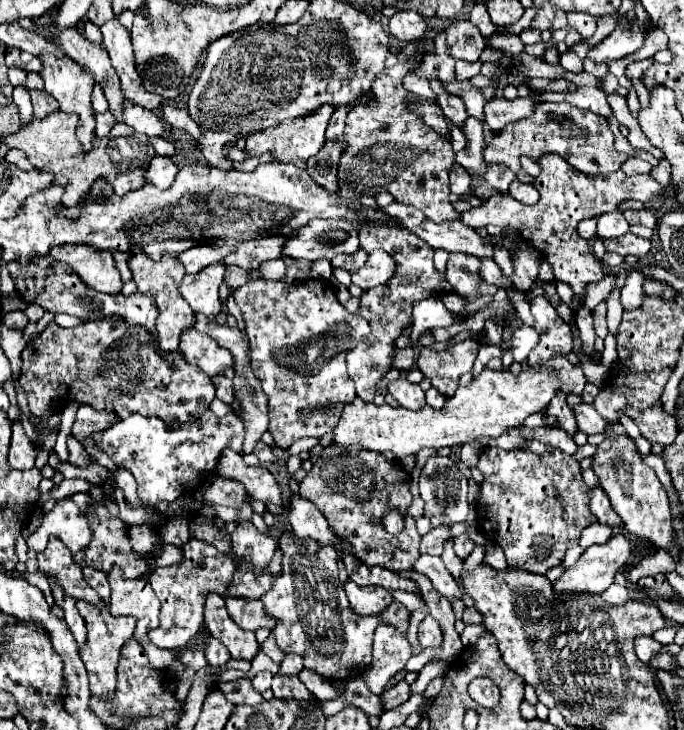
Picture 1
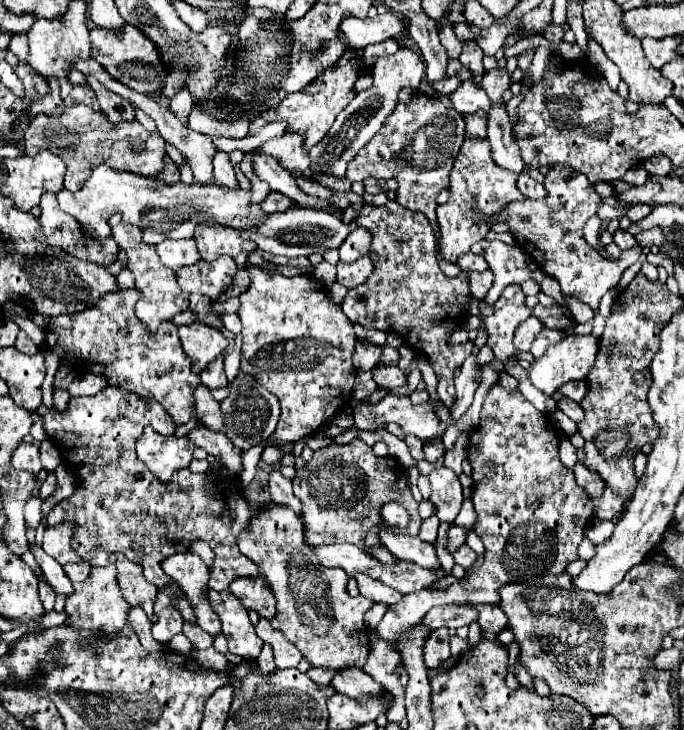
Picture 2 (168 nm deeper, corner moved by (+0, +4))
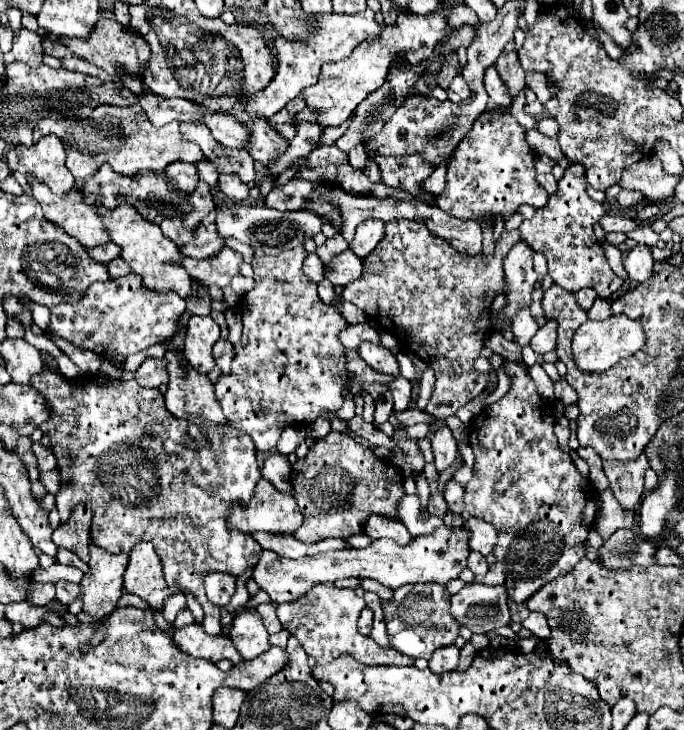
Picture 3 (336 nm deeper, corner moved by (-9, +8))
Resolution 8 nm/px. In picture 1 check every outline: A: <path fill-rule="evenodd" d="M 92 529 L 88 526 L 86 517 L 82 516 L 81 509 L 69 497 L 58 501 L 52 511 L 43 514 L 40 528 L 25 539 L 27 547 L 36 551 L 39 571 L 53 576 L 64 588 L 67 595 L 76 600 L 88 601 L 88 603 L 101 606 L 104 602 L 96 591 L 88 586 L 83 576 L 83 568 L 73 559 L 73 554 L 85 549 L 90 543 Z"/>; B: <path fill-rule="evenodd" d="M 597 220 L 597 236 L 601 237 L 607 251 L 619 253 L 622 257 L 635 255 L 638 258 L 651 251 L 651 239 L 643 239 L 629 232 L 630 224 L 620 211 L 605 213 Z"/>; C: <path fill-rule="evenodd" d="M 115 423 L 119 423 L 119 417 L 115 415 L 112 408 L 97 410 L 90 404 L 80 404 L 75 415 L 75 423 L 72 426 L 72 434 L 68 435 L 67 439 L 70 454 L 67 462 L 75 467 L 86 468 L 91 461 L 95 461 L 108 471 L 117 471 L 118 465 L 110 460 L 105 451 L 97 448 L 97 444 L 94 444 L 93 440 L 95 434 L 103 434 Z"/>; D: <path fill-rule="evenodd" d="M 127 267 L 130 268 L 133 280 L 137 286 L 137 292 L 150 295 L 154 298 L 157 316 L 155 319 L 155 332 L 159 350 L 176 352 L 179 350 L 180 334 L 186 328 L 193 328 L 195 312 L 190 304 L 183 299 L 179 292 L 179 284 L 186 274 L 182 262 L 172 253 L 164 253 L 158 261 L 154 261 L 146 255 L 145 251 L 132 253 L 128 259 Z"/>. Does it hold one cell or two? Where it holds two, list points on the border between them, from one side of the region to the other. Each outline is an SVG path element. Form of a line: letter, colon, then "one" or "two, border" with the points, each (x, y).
A: two, border (37, 553), (45, 547), (52, 535), (56, 536), (73, 553)
B: two, border (629, 232), (618, 238), (605, 238), (603, 240)
C: two, border (72, 433), (82, 447), (91, 460)
D: one

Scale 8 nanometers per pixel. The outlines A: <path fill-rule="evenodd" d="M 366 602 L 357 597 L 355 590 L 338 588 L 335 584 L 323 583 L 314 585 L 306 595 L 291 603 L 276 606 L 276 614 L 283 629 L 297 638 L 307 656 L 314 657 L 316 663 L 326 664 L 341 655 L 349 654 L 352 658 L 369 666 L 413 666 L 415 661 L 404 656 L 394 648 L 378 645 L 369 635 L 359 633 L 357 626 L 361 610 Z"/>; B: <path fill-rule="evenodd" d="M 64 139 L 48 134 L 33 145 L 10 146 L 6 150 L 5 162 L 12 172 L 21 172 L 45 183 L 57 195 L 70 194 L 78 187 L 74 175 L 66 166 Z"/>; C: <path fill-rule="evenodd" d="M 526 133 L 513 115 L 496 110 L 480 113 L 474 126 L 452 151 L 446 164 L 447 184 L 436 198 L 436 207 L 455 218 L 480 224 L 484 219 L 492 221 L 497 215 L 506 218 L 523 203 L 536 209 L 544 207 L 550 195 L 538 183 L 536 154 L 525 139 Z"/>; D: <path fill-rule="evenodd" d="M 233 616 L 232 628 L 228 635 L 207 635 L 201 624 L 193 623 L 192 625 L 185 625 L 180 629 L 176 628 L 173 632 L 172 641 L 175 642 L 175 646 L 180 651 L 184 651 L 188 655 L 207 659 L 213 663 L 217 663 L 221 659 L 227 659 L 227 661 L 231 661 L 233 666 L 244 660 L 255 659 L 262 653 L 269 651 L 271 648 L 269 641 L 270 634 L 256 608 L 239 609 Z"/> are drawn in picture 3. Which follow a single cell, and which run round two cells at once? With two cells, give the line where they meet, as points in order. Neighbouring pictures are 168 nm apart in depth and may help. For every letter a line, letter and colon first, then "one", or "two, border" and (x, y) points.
A: one
B: one
C: one
D: two, border (228, 635), (228, 638), (243, 660)

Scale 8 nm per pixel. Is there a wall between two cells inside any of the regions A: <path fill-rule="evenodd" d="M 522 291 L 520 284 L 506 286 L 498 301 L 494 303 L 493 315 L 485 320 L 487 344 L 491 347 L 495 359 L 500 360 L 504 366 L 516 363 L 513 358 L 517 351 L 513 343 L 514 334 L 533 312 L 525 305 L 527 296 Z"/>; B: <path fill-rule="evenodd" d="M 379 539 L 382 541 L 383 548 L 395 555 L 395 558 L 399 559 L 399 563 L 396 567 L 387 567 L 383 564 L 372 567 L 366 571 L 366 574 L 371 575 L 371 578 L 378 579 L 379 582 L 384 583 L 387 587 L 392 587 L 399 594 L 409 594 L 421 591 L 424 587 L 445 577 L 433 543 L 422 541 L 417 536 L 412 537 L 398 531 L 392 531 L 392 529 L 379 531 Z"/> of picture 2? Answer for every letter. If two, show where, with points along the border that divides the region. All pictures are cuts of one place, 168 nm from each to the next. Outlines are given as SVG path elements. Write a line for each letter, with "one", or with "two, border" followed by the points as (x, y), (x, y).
A: one
B: two, border (399, 560), (408, 560), (435, 572), (441, 569)

